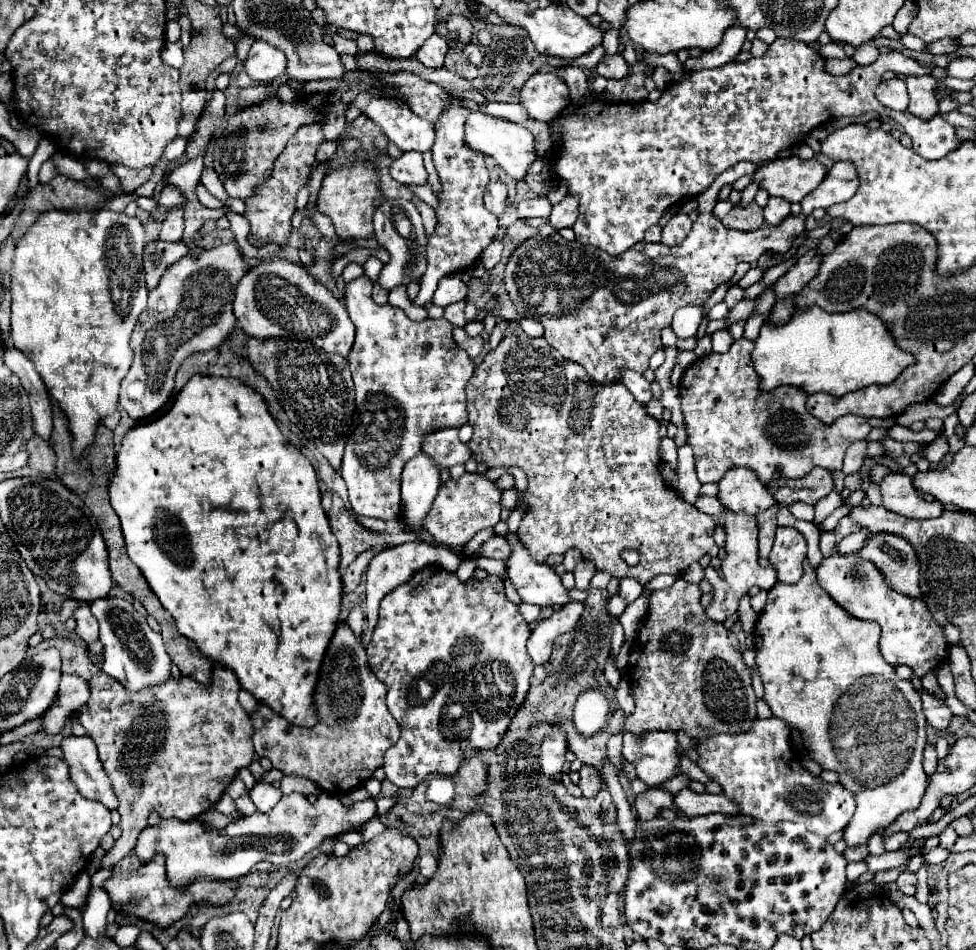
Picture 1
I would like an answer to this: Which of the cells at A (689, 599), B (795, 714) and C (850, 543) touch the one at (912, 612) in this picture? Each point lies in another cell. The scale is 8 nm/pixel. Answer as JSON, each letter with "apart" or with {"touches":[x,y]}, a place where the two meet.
{"A":"apart","B":{"touches":[855,618]},"C":{"touches":[847,553]}}

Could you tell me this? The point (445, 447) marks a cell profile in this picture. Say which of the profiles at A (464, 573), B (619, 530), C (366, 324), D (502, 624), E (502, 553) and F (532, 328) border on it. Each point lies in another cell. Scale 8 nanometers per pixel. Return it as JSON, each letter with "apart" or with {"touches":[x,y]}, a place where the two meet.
{"A":"apart","B":{"touches":[470,449]},"C":{"touches":[437,430]},"D":"apart","E":"apart","F":"apart"}

